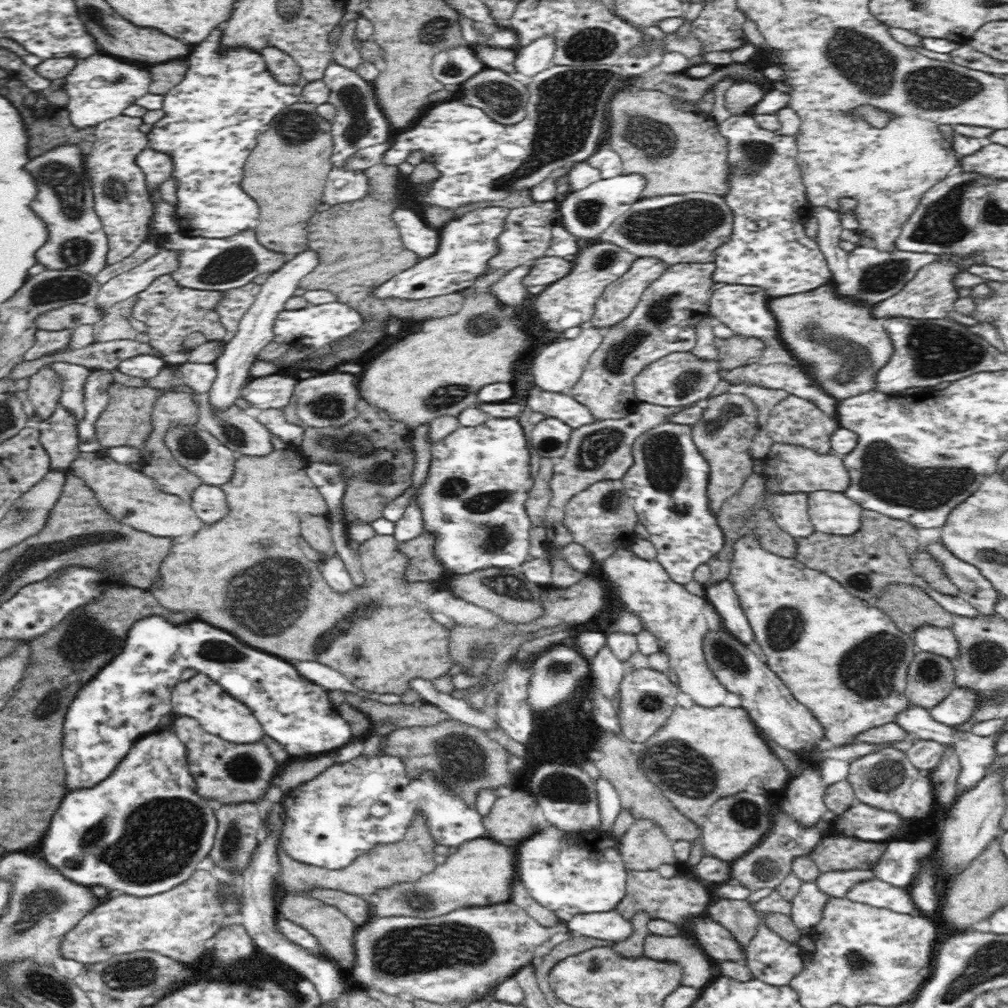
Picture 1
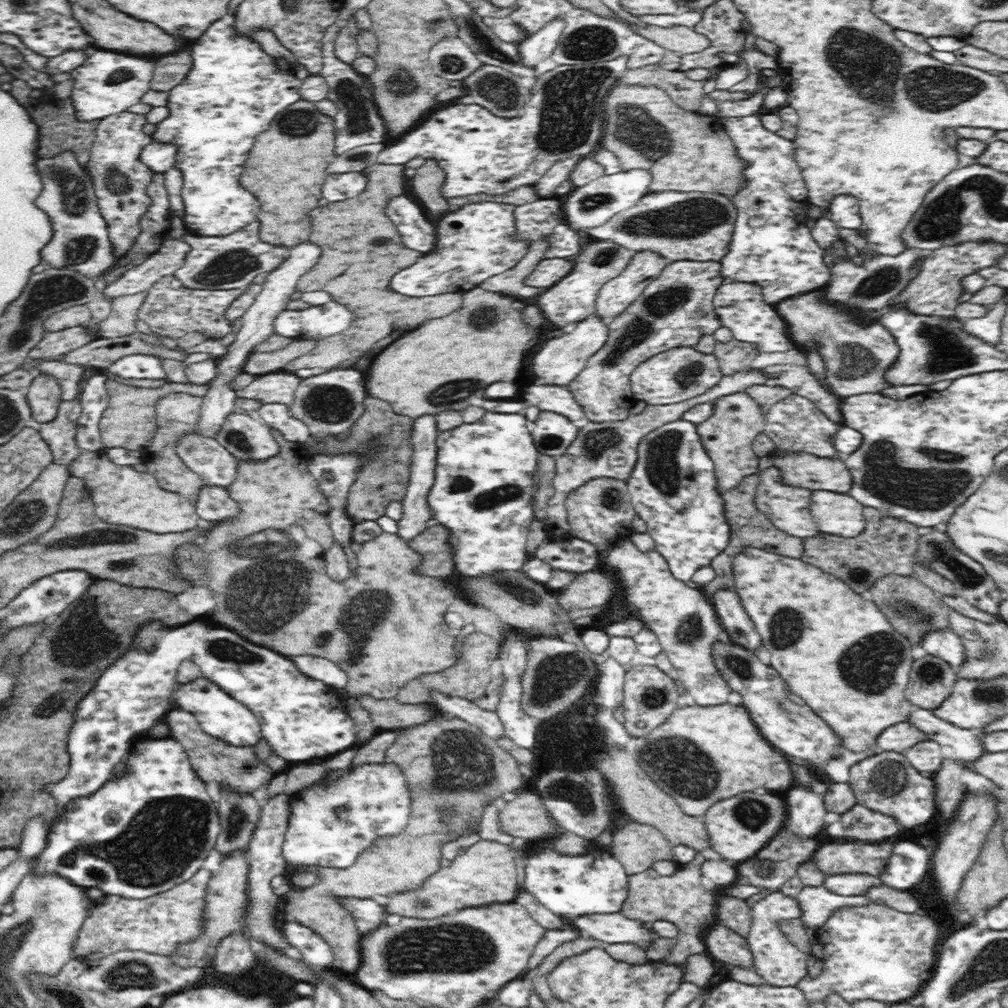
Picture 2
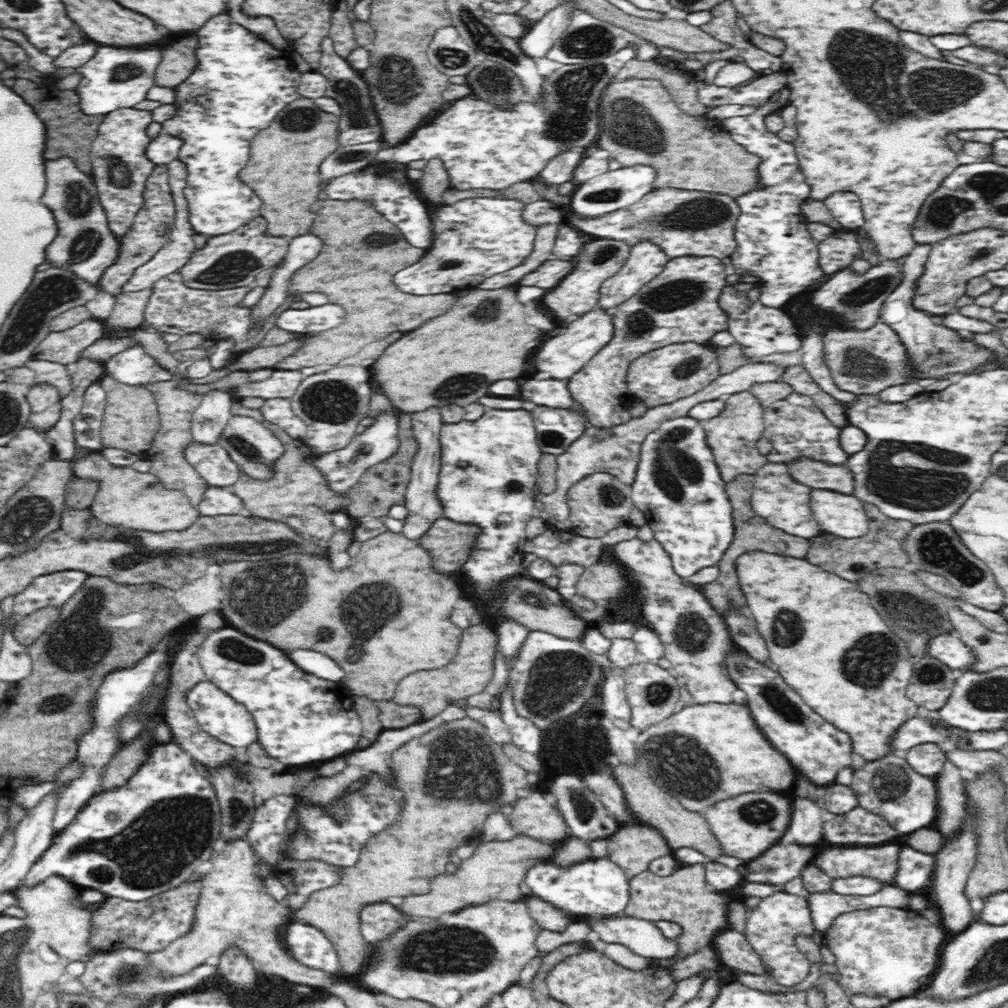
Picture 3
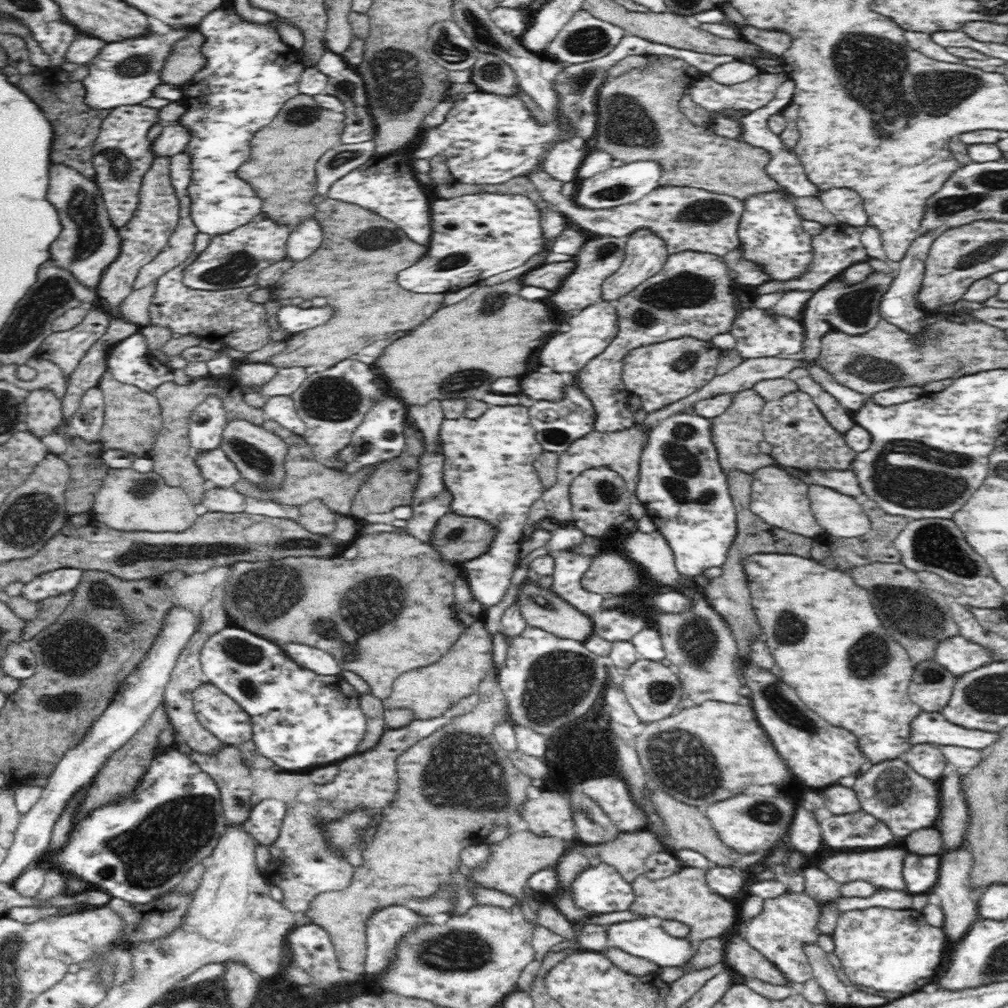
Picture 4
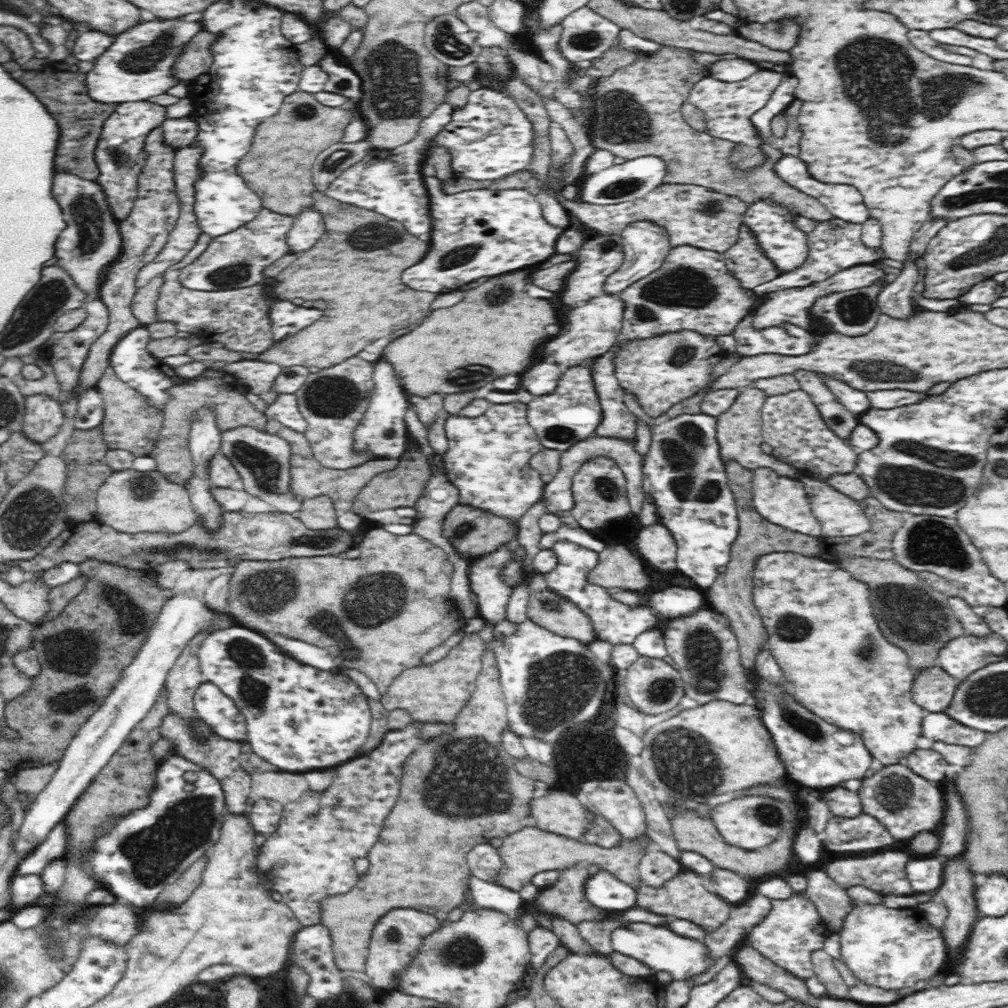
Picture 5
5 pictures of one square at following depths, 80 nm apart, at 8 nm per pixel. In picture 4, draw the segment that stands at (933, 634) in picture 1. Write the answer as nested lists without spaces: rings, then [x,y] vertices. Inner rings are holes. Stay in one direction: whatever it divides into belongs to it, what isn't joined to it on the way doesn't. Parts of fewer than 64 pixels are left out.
[[[958,634],[939,641],[935,661],[959,677],[994,662],[994,653]]]

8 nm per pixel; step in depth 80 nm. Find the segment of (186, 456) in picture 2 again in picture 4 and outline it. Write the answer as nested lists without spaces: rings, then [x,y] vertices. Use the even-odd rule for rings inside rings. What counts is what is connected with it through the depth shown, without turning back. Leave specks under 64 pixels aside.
[[[220,448],[195,454],[194,460],[205,480],[212,480],[217,488],[234,487],[241,479],[239,470]]]

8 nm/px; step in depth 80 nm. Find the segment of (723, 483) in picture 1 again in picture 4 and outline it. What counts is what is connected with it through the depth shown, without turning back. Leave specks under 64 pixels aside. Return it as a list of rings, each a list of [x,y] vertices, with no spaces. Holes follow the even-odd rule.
[[[753,388],[735,393],[732,404],[720,415],[711,419],[712,441],[718,450],[719,462],[722,471],[730,473],[740,470],[744,473],[753,474],[756,470],[768,466],[777,466],[792,477],[800,475],[801,470],[778,465],[770,455],[760,452],[760,442],[764,441],[764,422],[761,420],[761,410],[765,404],[764,398]]]

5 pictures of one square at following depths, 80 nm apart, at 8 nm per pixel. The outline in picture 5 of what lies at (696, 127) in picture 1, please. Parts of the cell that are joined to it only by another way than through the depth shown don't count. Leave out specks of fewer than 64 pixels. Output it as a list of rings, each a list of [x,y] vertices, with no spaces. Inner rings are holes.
[[[662,45],[660,50],[654,52],[636,53],[636,60],[632,64],[618,68],[612,76],[600,78],[593,100],[596,116],[590,137],[595,148],[610,151],[619,160],[660,156],[667,165],[668,172],[664,177],[666,184],[696,184],[735,196],[745,203],[774,200],[784,204],[794,216],[813,221],[833,218],[832,213],[817,198],[803,194],[775,174],[773,168],[784,156],[780,149],[764,143],[761,150],[767,154],[767,159],[763,164],[740,171],[728,163],[728,156],[731,156],[734,148],[732,141],[712,138],[707,132],[694,130],[686,123],[680,106],[689,96],[693,85],[709,76],[709,67],[700,64],[693,52],[688,48]]]

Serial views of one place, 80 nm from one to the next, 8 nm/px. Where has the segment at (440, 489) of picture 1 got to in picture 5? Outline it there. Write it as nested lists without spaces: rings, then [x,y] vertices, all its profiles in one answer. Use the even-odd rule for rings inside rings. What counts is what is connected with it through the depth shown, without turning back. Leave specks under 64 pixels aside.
[[[521,402],[492,404],[482,416],[468,418],[452,415],[445,420],[449,448],[443,456],[443,470],[448,480],[460,491],[459,504],[470,505],[473,508],[493,512],[497,516],[519,522],[524,512],[527,512],[536,502],[543,501],[545,482],[530,466],[532,456],[541,452],[543,445],[528,423],[527,410],[527,405]],[[514,539],[494,552],[476,557],[469,572],[470,590],[478,597],[478,614],[492,626],[507,618],[507,604],[513,589],[504,582],[501,572],[513,560],[518,546]]]

